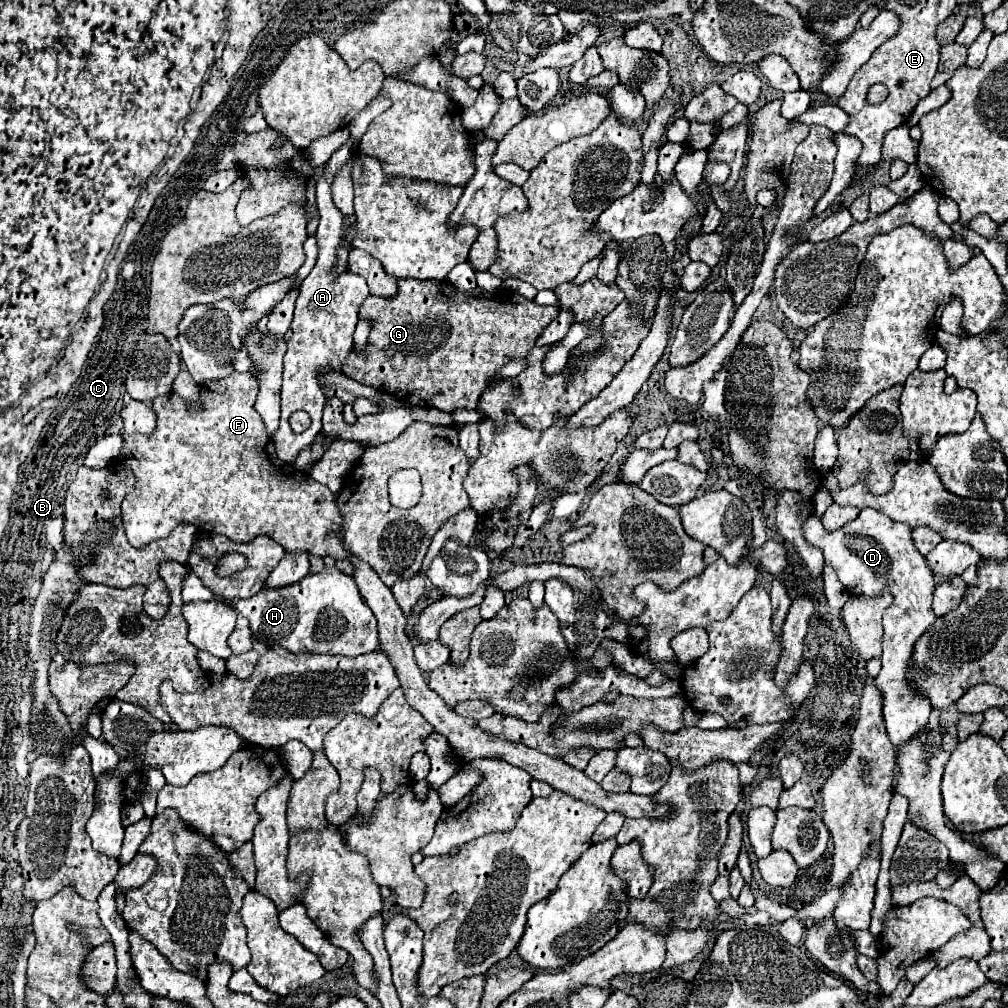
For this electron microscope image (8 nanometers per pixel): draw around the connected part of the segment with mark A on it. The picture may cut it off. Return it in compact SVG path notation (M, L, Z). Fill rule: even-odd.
M349 136L349 140L339 146L325 164L327 178L317 182L317 210L319 210L319 228L317 228L317 242L319 242L319 258L311 274L303 280L299 288L299 296L295 302L295 316L291 322L293 336L287 340L287 354L283 358L283 388L281 388L281 422L277 432L273 434L273 444L277 450L279 460L293 462L301 448L309 446L321 430L321 412L325 406L325 396L317 384L317 376L321 370L334 369L341 371L351 348L353 348L353 330L359 322L357 312L359 304L369 296L367 282L363 276L351 276L351 272L343 272L343 276L335 276L333 266L337 260L339 242L345 240L351 246L351 236L355 228L351 226L347 232L343 230L343 214L335 208L331 200L331 182L337 170L349 160L353 150L357 148L359 140ZM297 410L305 410L311 416L311 426L303 434L295 434L289 426L289 416Z

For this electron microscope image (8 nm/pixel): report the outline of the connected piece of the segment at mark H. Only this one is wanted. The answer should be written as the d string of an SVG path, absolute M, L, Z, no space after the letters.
M331 556L323 558L325 568L317 574L307 574L303 580L285 586L285 588L263 588L257 596L249 600L237 600L235 610L249 620L251 632L267 648L283 648L289 652L311 652L311 654L341 654L341 656L359 656L379 648L375 616L367 604L363 604L355 582L351 576L343 574Z

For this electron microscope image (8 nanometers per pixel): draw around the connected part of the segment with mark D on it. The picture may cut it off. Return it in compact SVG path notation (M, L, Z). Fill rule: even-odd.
M873 508L861 510L857 520L845 524L841 530L835 532L825 530L821 520L813 514L809 516L803 528L805 528L805 540L823 550L825 562L837 570L841 584L851 594L879 596L879 592L885 586L889 586L893 592L893 604L885 610L883 616L883 628L885 628L883 656L881 656L883 666L879 676L875 678L875 684L883 692L883 716L897 758L901 744L909 742L921 730L925 730L925 724L931 714L931 704L927 704L927 698L919 696L919 692L915 692L911 684L907 684L905 674L915 640L935 622L932 608L935 576L927 566L925 558L915 548L911 538L911 528L903 522L891 520L885 514L879 514Z

